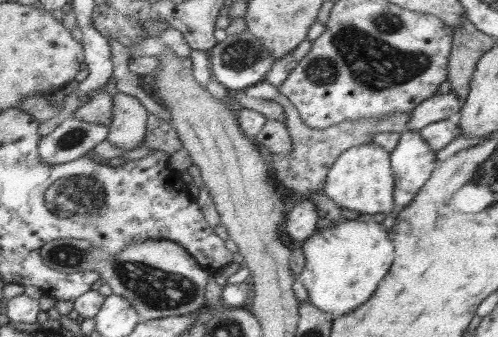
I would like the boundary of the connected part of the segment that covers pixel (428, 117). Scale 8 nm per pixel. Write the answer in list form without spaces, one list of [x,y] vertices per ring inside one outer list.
[[[454,92],[437,93],[423,100],[410,113],[407,130],[422,130],[424,126],[439,120],[446,120],[461,109],[462,102]]]

